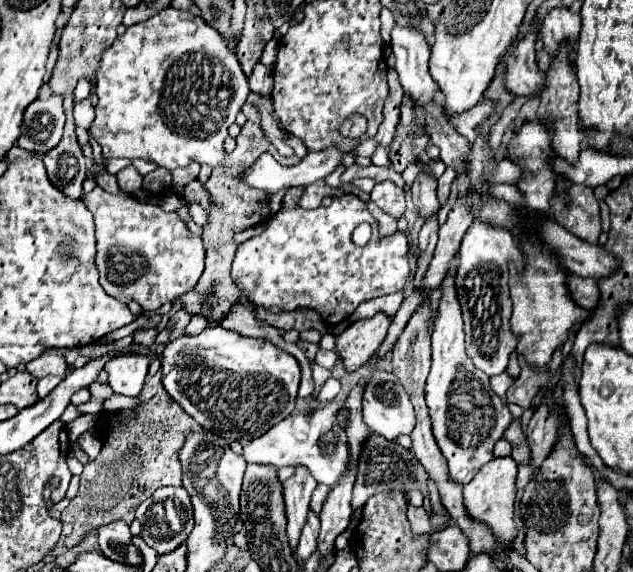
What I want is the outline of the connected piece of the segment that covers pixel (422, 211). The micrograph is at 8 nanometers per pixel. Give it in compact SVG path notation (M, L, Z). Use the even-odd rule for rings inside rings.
M422 174L410 190L414 206L424 220L440 210L440 202L436 200L436 178L432 178L430 174Z

